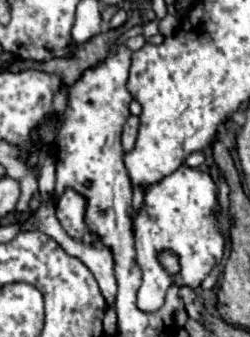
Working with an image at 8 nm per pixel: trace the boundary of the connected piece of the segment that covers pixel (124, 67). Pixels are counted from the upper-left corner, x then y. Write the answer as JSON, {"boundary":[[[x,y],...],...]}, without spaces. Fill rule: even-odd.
{"boundary":[[[120,44],[116,54],[108,54],[102,62],[84,70],[82,78],[70,88],[70,102],[56,138],[56,192],[52,198],[56,204],[68,188],[86,198],[86,226],[90,226],[90,230],[98,234],[98,242],[112,252],[118,294],[136,294],[142,278],[140,266],[134,260],[132,182],[122,160],[124,150],[120,144],[122,126],[130,116],[128,104],[132,102],[126,88],[130,54],[128,46]],[[86,180],[92,180],[90,188],[84,186]]]}

